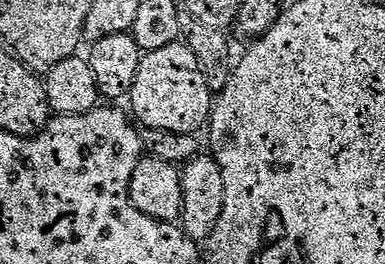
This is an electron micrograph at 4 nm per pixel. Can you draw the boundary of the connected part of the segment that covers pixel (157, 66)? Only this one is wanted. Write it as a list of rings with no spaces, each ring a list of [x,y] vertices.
[[[176,43],[161,47],[161,51],[144,53],[137,71],[137,83],[131,88],[129,104],[134,120],[143,129],[195,135],[211,120],[213,94],[207,85],[207,74],[200,68],[194,52],[186,45]]]

